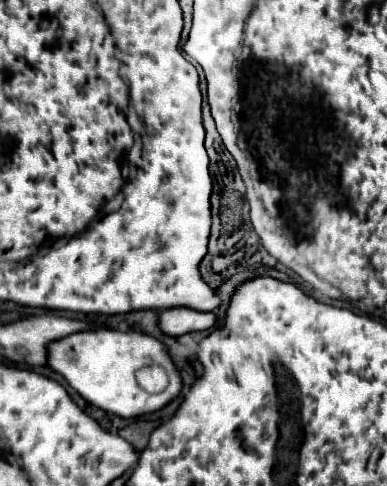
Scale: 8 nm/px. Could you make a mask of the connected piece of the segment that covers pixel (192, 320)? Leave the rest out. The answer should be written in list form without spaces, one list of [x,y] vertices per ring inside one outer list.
[[[175,307],[159,313],[159,329],[165,335],[183,335],[191,331],[203,331],[211,329],[215,325],[213,313],[201,313],[185,307]]]

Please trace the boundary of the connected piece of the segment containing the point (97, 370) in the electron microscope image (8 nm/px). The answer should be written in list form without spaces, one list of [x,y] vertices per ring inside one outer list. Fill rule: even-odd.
[[[89,329],[67,335],[59,341],[47,345],[47,365],[63,375],[67,383],[91,405],[115,413],[119,417],[137,417],[143,413],[153,413],[165,407],[181,389],[181,379],[171,363],[163,343],[149,335],[135,331],[111,331],[111,329]],[[147,365],[159,365],[169,375],[169,385],[161,393],[147,393],[135,381],[135,371]]]

